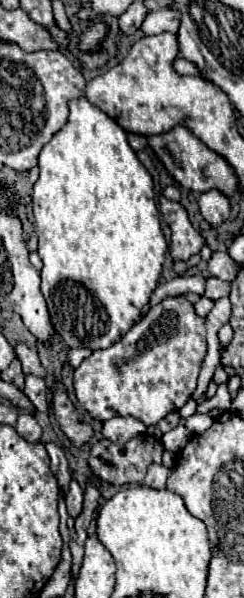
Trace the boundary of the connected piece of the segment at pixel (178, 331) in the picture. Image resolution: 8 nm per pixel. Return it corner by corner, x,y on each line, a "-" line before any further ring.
166,297
154,305
146,317
136,323
118,343
108,349
94,351
82,361
74,371
74,393
78,403
88,411
92,419
108,421
116,415
130,415
140,419
144,425
156,425
162,417
178,411
186,405
196,389
196,381
206,357
206,325
200,315
196,315
194,305
186,297

